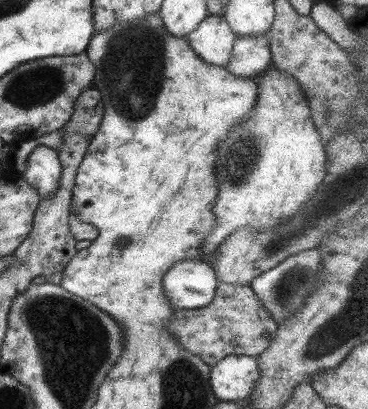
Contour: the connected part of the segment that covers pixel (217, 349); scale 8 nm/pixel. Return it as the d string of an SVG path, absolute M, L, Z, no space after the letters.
M217 284L212 300L202 308L174 309L166 320L169 333L180 348L212 367L228 355L256 358L275 337L276 323L268 317L249 285Z

